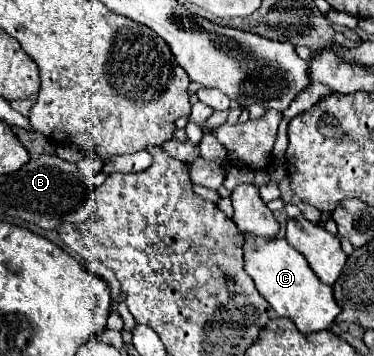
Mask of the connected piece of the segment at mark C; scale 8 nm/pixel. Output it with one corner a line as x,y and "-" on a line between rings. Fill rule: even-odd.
246,235
244,239
244,269
252,277
258,293
270,303
278,317
294,321
302,333
316,333
332,327
342,309
334,299
332,287
318,281
314,271
306,265
306,259
284,239
250,241

